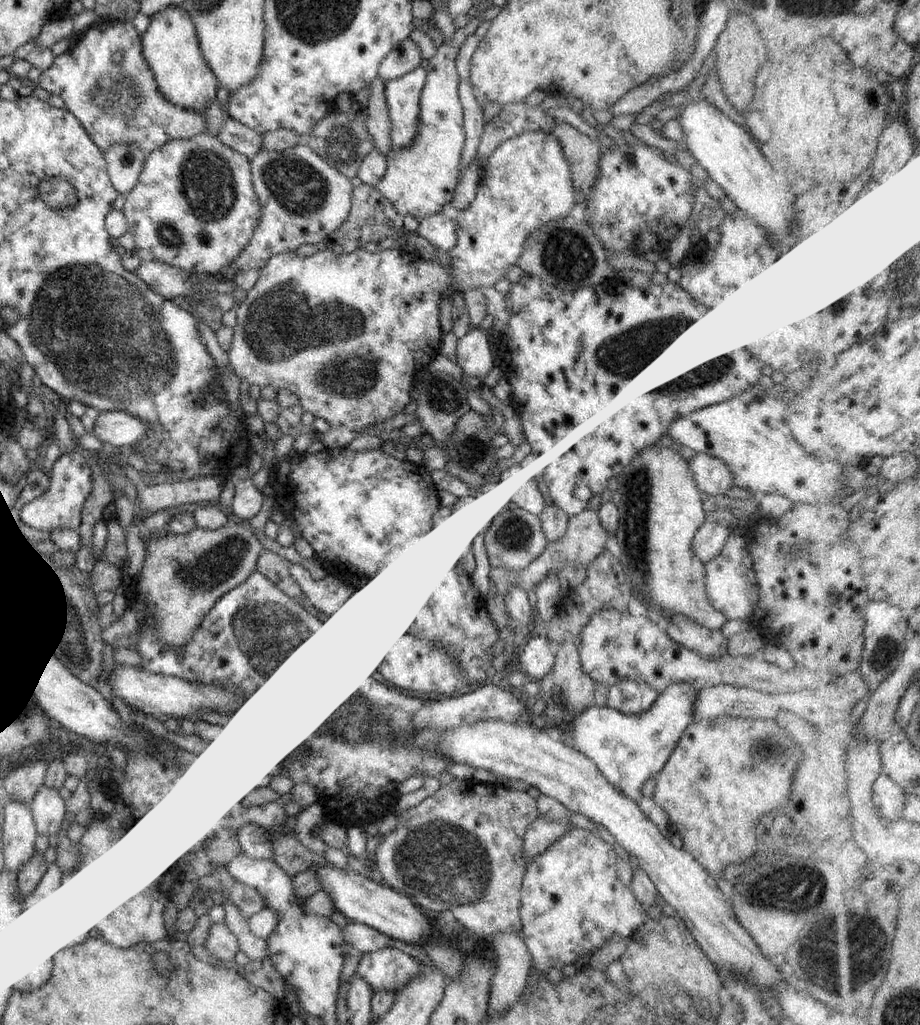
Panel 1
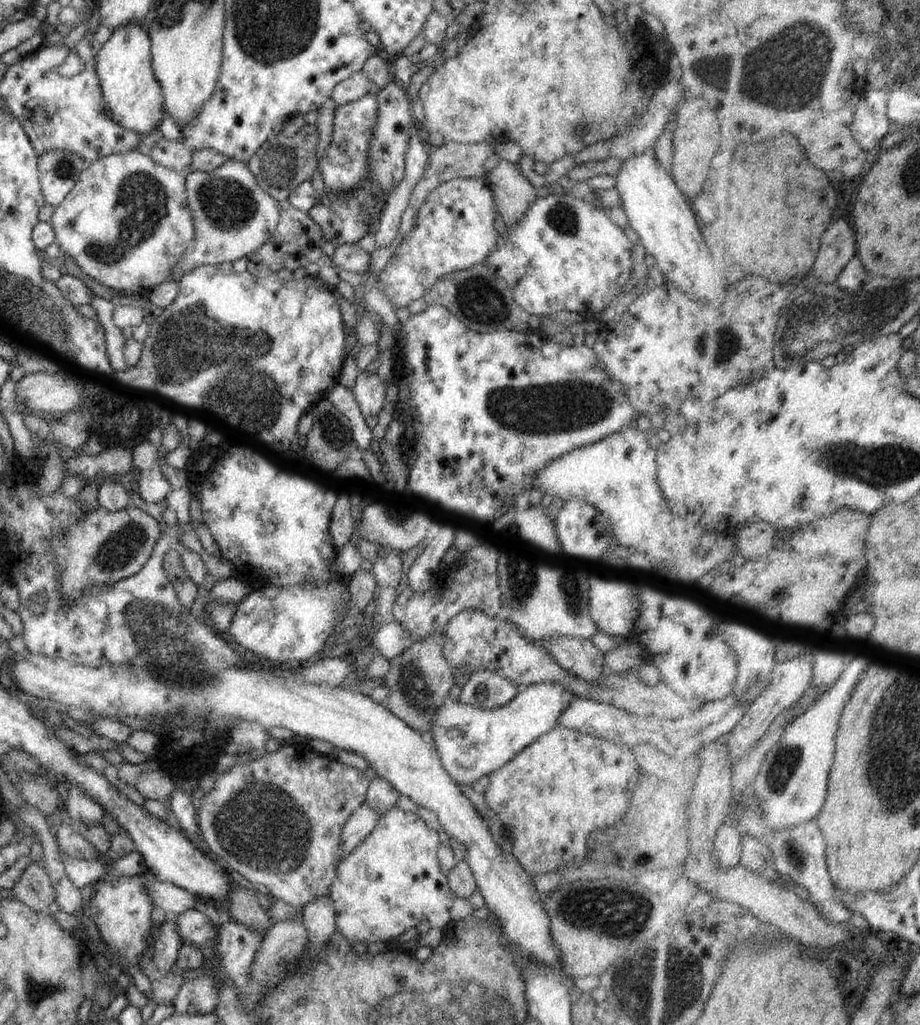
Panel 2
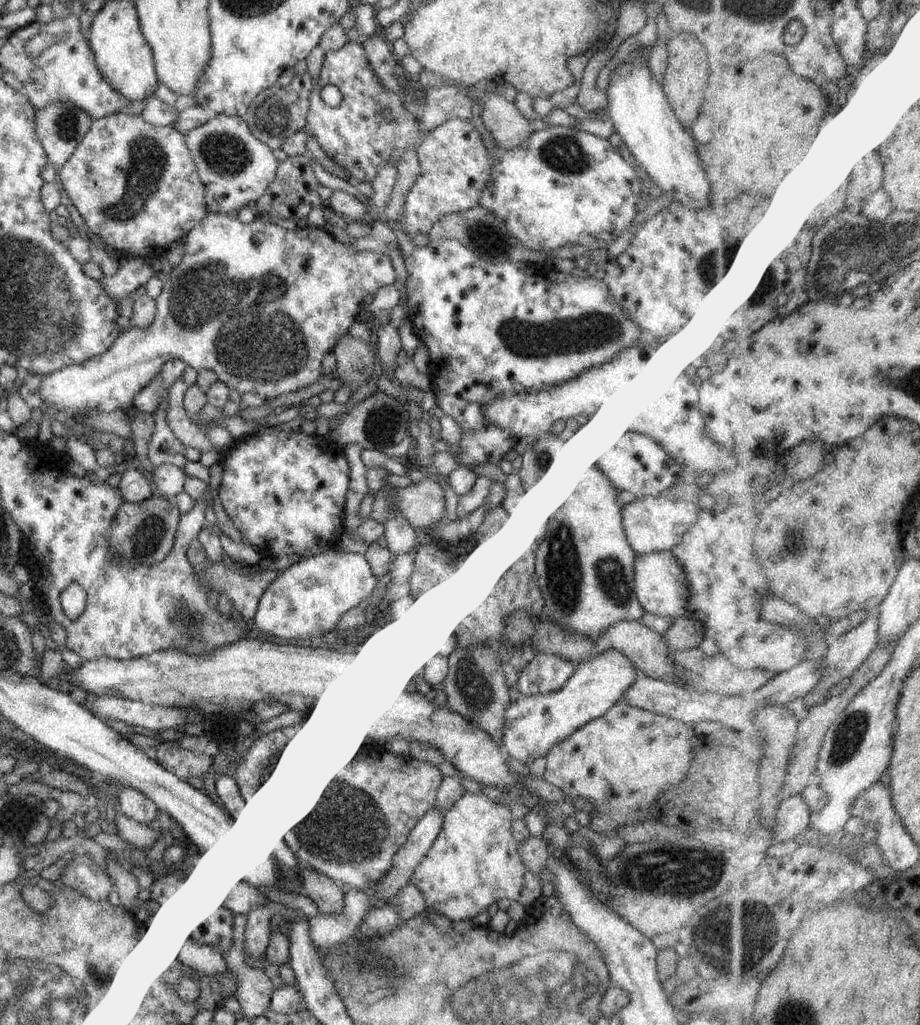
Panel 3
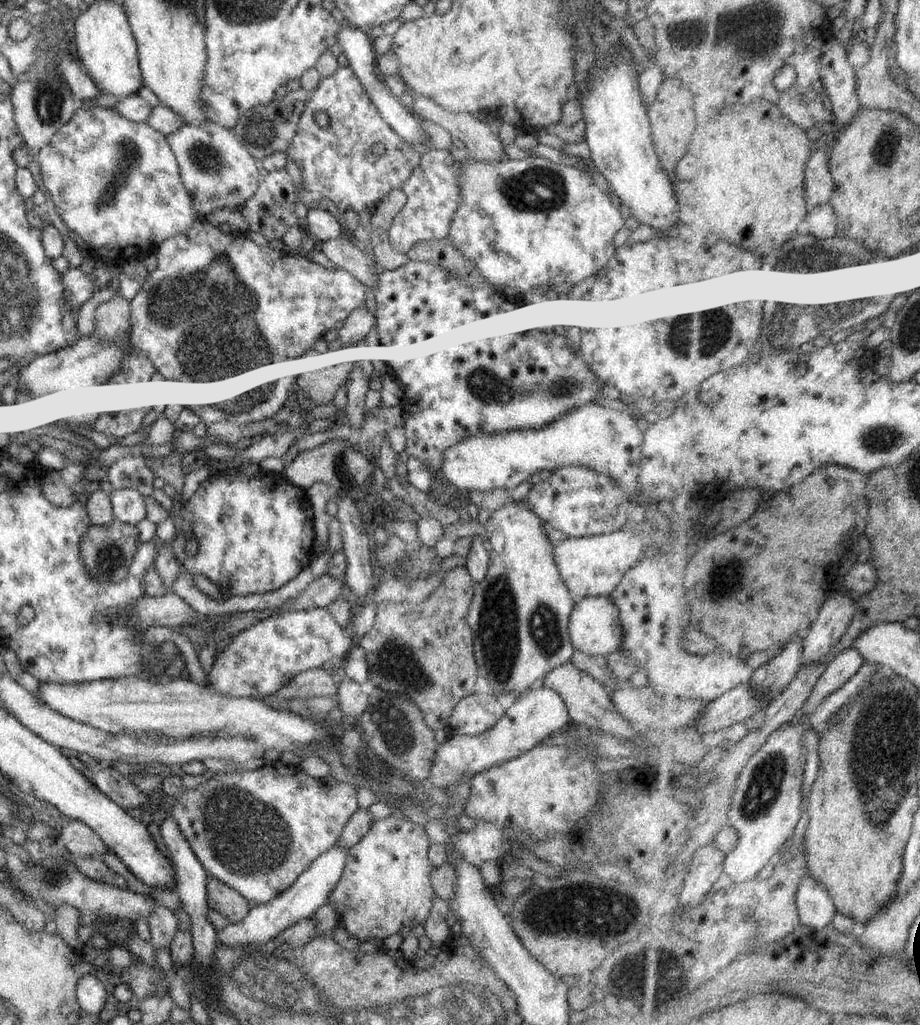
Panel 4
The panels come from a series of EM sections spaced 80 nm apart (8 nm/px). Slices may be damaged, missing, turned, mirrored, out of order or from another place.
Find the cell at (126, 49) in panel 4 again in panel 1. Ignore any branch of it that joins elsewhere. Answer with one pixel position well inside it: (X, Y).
(170, 47)

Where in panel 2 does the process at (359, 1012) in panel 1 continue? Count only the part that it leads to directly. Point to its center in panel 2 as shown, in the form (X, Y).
(166, 947)

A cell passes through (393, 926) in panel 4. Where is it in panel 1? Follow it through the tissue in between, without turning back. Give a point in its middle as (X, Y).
(570, 903)

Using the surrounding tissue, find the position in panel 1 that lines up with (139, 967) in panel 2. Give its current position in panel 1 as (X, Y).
(334, 1008)

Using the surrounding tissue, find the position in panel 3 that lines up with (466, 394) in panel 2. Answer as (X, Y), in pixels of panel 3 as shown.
(485, 324)

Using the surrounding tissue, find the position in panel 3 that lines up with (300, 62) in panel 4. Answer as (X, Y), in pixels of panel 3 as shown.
(306, 42)

